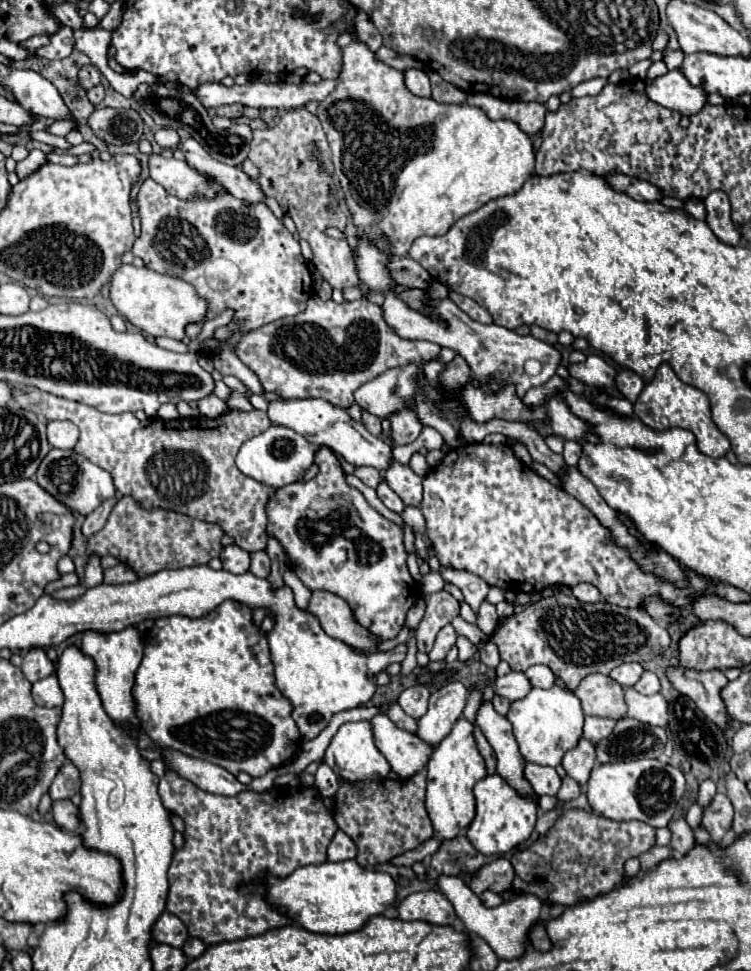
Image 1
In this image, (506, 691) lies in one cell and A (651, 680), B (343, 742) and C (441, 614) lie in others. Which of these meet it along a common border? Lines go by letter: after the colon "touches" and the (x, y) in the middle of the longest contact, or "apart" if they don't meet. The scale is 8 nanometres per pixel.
A: apart
B: apart
C: apart

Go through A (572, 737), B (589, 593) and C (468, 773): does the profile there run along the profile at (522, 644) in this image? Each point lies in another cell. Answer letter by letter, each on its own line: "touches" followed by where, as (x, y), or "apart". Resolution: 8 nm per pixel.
A: touches (566, 688)
B: touches (583, 601)
C: apart

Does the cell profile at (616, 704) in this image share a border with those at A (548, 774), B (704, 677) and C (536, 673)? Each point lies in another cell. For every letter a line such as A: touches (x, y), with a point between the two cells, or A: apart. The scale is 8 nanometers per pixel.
A: apart
B: apart
C: apart

